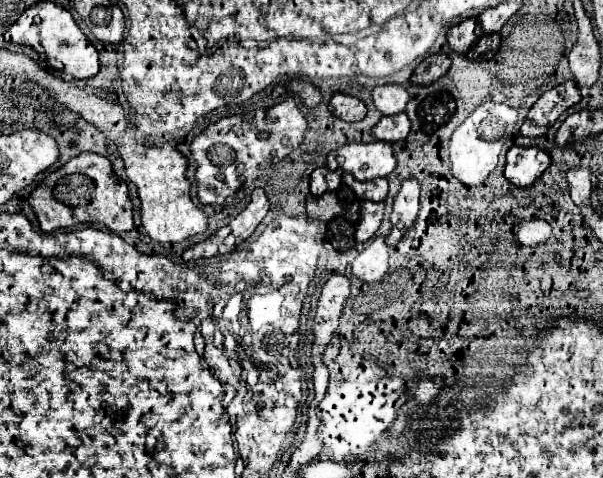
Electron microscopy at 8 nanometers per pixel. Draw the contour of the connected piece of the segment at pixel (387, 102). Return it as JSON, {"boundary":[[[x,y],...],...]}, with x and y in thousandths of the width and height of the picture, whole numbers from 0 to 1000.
{"boundary":[[[643,174],[643,178],[620,182],[617,186],[617,207],[620,207],[620,220],[630,236],[657,241],[657,236],[670,232],[670,224],[677,215],[677,195],[667,178]]]}

